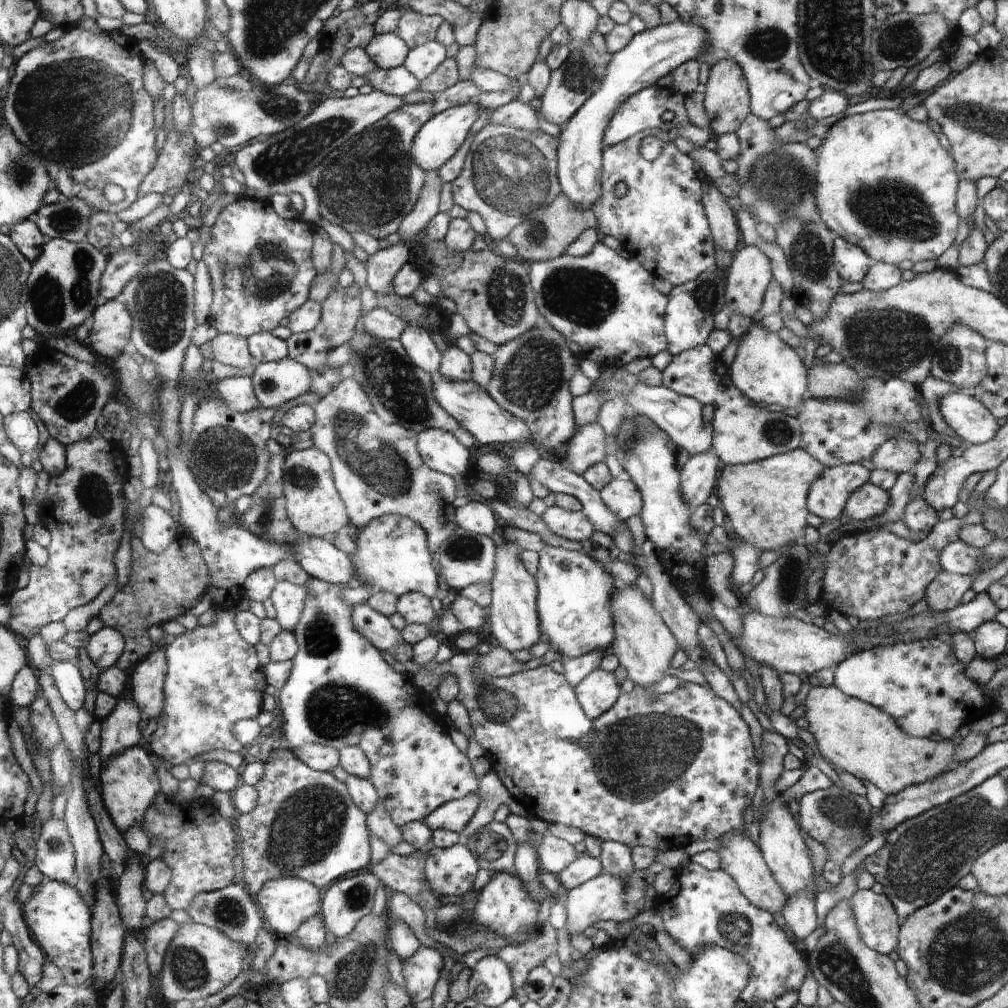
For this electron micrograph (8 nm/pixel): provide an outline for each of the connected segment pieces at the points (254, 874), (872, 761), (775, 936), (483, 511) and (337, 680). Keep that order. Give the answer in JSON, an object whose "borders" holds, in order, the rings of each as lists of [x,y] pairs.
{"borders":[[[[276,750],[274,751],[274,756],[270,756],[270,760],[264,763],[264,774],[262,774],[262,778],[258,780],[258,784],[256,784],[255,787],[258,793],[256,808],[254,808],[252,812],[238,817],[241,854],[244,860],[244,884],[251,896],[260,893],[260,890],[263,889],[263,886],[268,881],[278,880],[278,878],[299,877],[323,889],[326,888],[326,886],[330,887],[330,884],[338,881],[338,878],[342,878],[342,876],[346,876],[346,874],[350,875],[350,872],[358,872],[358,870],[366,868],[366,866],[370,864],[370,846],[368,846],[368,838],[370,838],[370,836],[368,836],[368,828],[366,828],[366,816],[364,816],[364,812],[352,802],[350,792],[346,792],[345,782],[338,781],[331,772],[317,771],[306,766],[306,764],[300,762],[300,759],[292,754],[291,750]]],[[[836,686],[812,687],[803,704],[818,750],[825,762],[872,782],[884,794],[894,795],[944,774],[954,763],[956,744],[950,739],[931,740],[906,734],[886,712],[838,690]]],[[[692,863],[686,870],[679,871],[675,874],[676,878],[676,885],[674,891],[667,895],[666,897],[663,897],[659,899],[657,903],[657,912],[660,915],[660,918],[663,922],[663,927],[665,932],[687,953],[692,954],[696,950],[700,951],[703,948],[706,948],[706,946],[720,946],[720,948],[726,948],[734,953],[737,953],[738,955],[744,957],[749,966],[751,967],[751,977],[748,981],[748,986],[746,986],[744,991],[744,1000],[765,1000],[766,1002],[774,1002],[776,998],[782,996],[782,994],[786,994],[786,992],[798,992],[800,990],[800,986],[804,984],[804,980],[806,980],[806,976],[808,976],[808,968],[809,966],[806,966],[806,962],[804,960],[806,959],[805,955],[803,955],[802,952],[798,951],[794,944],[790,942],[790,940],[786,937],[786,932],[780,928],[780,926],[776,923],[776,921],[773,918],[773,914],[770,914],[770,912],[762,910],[760,907],[757,907],[755,904],[750,904],[748,902],[748,899],[742,892],[740,892],[739,884],[736,882],[734,878],[730,874],[728,874],[727,871],[722,870],[720,867],[719,869],[709,870],[702,865],[698,863]]],[[[469,500],[465,506],[458,508],[457,519],[459,528],[474,534],[490,537],[496,531],[496,516],[484,502]]],[[[310,577],[305,586],[310,588],[312,596],[306,598],[306,606],[292,632],[298,650],[292,659],[292,672],[279,695],[284,718],[280,729],[291,748],[300,748],[307,743],[320,743],[339,751],[346,746],[358,746],[371,763],[370,779],[396,828],[402,828],[407,822],[423,821],[448,801],[478,793],[480,782],[471,761],[456,748],[436,720],[440,715],[434,716],[432,712],[430,694],[412,684],[412,706],[404,708],[400,704],[400,698],[406,698],[408,694],[408,688],[402,682],[404,676],[388,666],[376,647],[356,630],[351,619],[353,606],[344,600],[343,587],[314,577]]]]}

